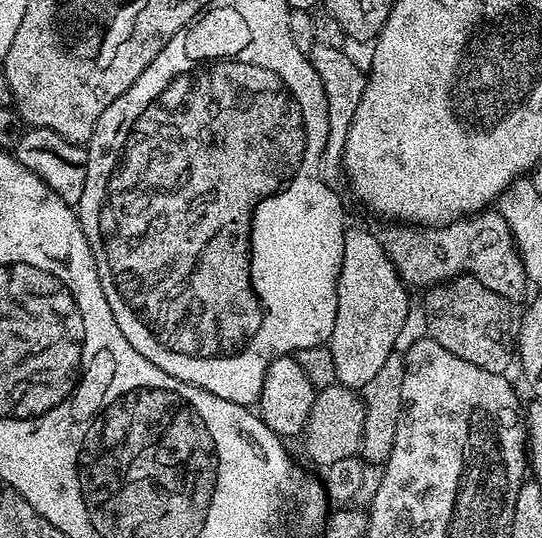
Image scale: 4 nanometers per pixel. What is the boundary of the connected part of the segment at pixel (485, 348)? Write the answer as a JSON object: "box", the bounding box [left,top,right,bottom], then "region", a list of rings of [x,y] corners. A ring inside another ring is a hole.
{"box":[425,275,515,375],"region":[[[456,275],[445,283],[430,287],[425,295],[425,323],[429,326],[428,338],[439,341],[443,349],[455,353],[455,357],[463,357],[463,361],[471,361],[471,365],[479,365],[479,369],[487,369],[487,373],[505,375],[508,367],[515,363],[515,315],[509,312],[510,304],[499,293],[491,293],[483,281],[473,275]]]}

